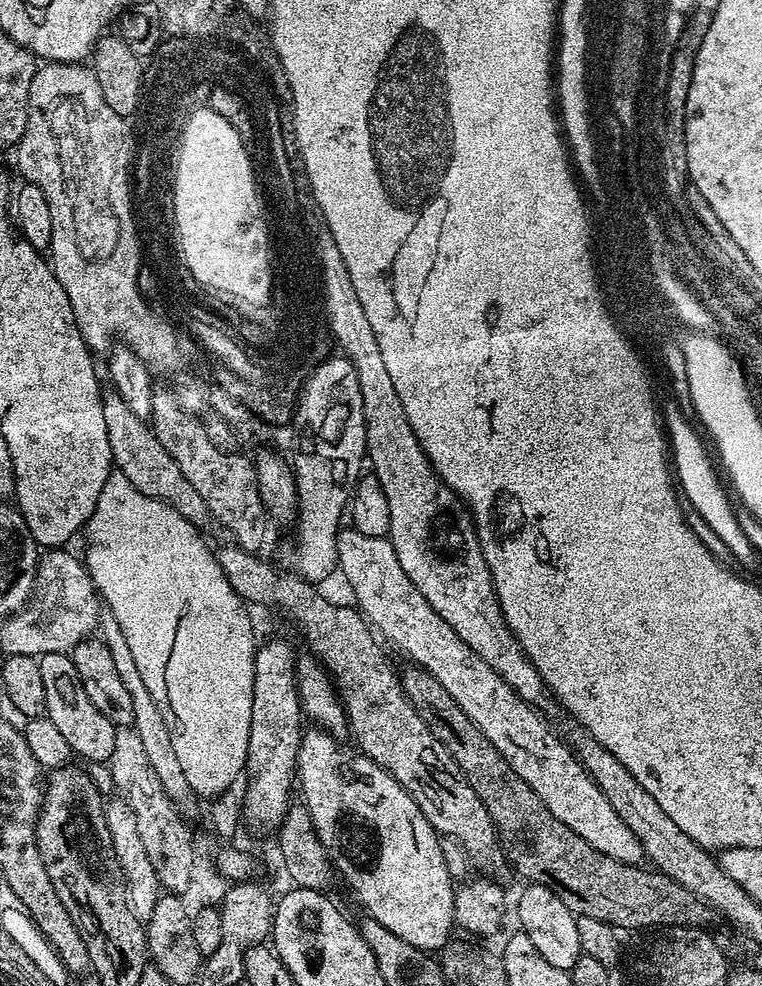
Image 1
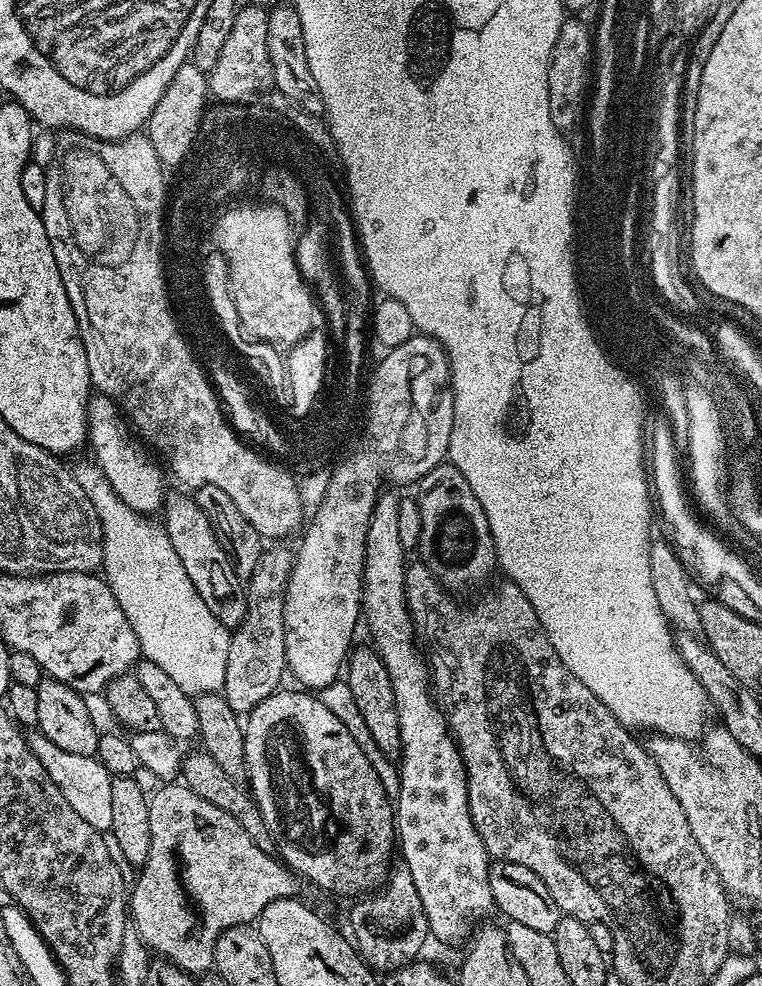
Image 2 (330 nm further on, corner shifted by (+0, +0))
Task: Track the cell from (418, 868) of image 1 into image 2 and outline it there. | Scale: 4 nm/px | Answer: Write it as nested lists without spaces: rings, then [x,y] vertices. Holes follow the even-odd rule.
[[[296,690],[300,692],[284,691],[271,692],[262,702],[258,702],[258,706],[254,706],[251,712],[247,713],[246,723],[243,725],[244,764],[248,771],[250,795],[256,802],[256,808],[260,811],[262,822],[266,822],[266,830],[270,830],[279,859],[287,864],[297,877],[303,878],[305,876],[310,883],[317,884],[318,887],[325,888],[328,892],[341,892],[344,896],[358,895],[356,897],[359,897],[361,894],[371,893],[385,883],[390,872],[388,863],[392,860],[392,844],[394,848],[398,840],[397,825],[394,823],[394,808],[391,803],[388,805],[389,793],[385,792],[378,774],[374,772],[374,767],[367,761],[366,754],[358,746],[353,735],[323,705],[319,698],[308,690]]]

